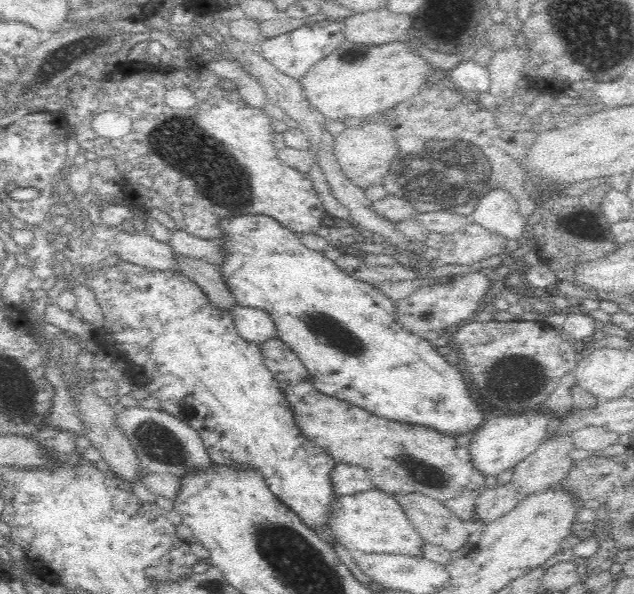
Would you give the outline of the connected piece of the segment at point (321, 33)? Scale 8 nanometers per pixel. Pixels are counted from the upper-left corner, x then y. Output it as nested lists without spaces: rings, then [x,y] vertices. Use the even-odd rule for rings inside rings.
[[[334,18],[304,25],[274,38],[264,39],[260,44],[261,55],[280,72],[292,78],[301,79],[320,59],[326,58],[344,42],[342,29],[343,23],[334,21]]]

